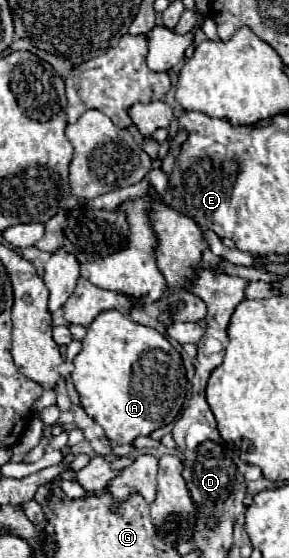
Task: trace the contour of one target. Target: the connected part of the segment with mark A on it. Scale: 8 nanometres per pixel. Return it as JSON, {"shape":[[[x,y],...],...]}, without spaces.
{"shape":[[[105,311],[95,317],[83,339],[83,349],[75,357],[73,385],[81,397],[81,405],[89,417],[105,431],[105,437],[115,445],[131,445],[139,435],[151,435],[155,429],[175,421],[187,397],[187,377],[183,359],[167,341],[165,335],[151,327],[143,327],[129,319],[123,311]]]}

